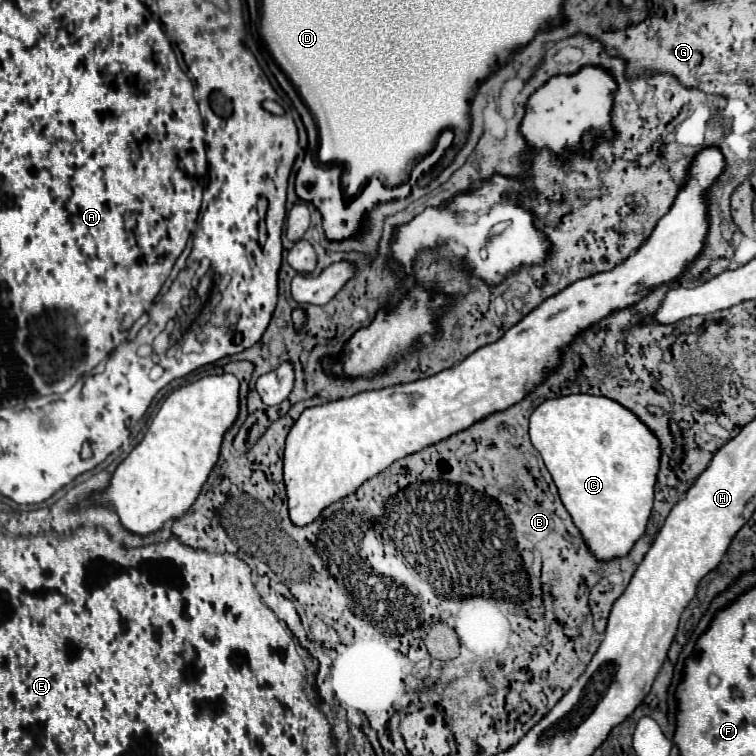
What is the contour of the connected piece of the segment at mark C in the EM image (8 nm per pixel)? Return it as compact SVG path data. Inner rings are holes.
M567 395L545 401L531 415L529 435L559 489L565 509L583 533L591 553L605 561L627 555L643 535L653 507L653 487L661 457L657 437L629 409L607 397L595 395Z

